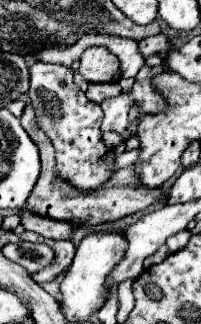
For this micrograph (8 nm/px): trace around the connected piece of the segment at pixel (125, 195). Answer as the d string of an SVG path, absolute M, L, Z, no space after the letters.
M26 106L20 122L24 124L24 130L28 132L28 136L34 140L34 144L38 146L40 150L40 160L42 160L42 172L40 172L40 178L26 202L26 210L30 210L32 214L38 214L38 216L46 216L46 218L52 218L52 220L61 220L64 222L70 222L70 220L80 220L84 228L88 230L96 230L96 226L104 224L104 222L114 222L114 220L120 220L128 214L134 214L134 212L142 212L146 210L150 204L156 204L162 200L162 190L160 188L150 188L144 186L140 182L140 178L136 176L136 168L134 166L126 166L122 170L118 170L102 188L98 190L92 190L92 192L80 192L76 188L72 188L70 184L66 184L58 172L56 172L56 166L54 166L54 148L52 148L52 142L48 140L48 136L36 126L36 118L34 118L34 110L32 106Z

